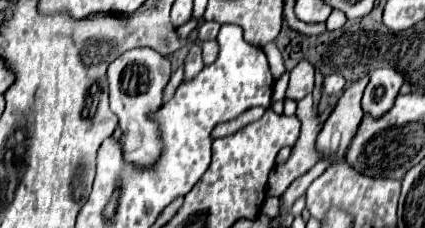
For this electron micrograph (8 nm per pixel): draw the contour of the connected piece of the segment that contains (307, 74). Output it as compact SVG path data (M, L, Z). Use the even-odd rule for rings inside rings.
M303 60L299 62L291 72L289 72L289 86L285 98L299 102L307 94L311 94L315 88L315 78L313 78L313 66Z

